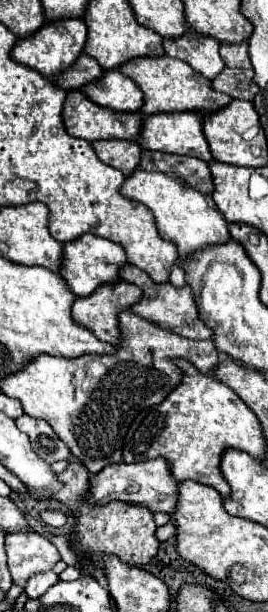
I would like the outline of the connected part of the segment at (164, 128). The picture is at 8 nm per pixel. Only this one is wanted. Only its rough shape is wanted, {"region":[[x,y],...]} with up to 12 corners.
{"region":[[199,113],[143,117],[139,145],[213,161]]}

